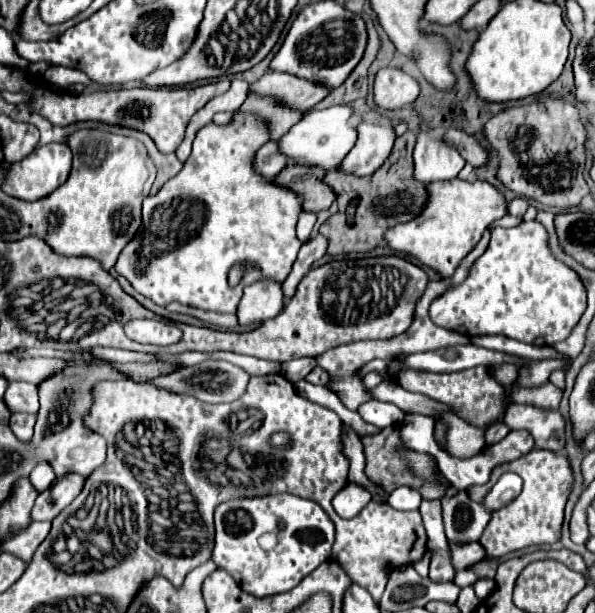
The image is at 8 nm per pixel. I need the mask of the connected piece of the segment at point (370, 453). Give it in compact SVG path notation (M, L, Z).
M391 426L391 428L385 428L383 432L375 434L375 436L365 436L363 438L363 444L365 444L365 456L367 456L367 466L365 466L365 474L367 478L381 486L383 490L387 490L387 494L399 486L413 486L421 492L423 500L433 500L433 498L441 498L443 496L443 490L449 486L447 480L443 482L423 482L421 478L415 478L405 466L403 466L403 460L397 456L397 448L401 446L401 440L399 440L399 426Z

